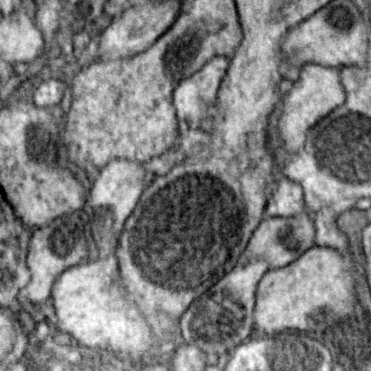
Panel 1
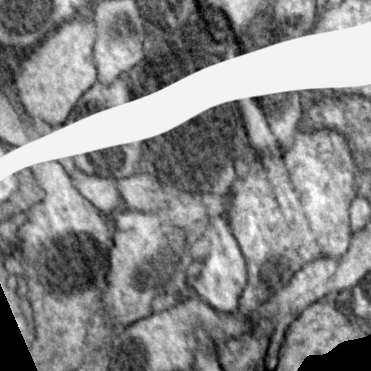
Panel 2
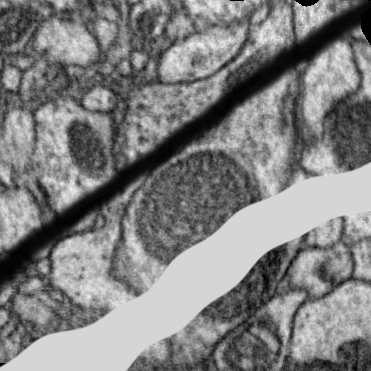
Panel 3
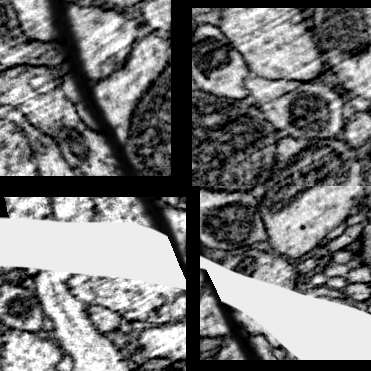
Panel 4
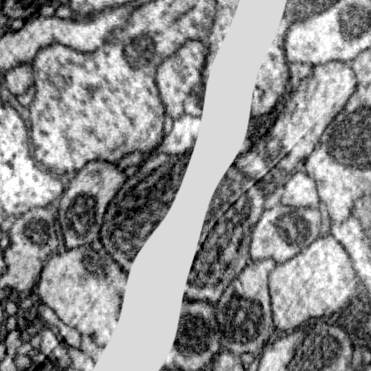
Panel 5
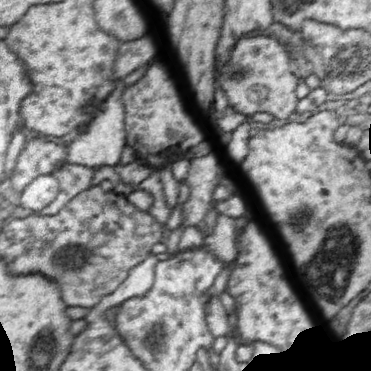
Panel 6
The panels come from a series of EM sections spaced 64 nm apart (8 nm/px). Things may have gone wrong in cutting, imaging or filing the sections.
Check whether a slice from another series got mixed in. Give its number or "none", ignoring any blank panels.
6

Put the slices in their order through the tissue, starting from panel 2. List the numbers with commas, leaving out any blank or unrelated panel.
2, 4, 5, 1, 3

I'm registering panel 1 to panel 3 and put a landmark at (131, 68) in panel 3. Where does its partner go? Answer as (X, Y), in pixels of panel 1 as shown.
(73, 52)

